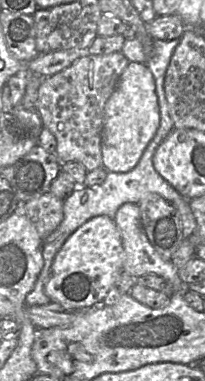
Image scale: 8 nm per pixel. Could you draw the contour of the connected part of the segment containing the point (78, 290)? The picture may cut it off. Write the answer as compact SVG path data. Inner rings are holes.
M99 215L78 227L57 252L45 284L51 301L65 307L90 307L102 303L123 271L124 249L114 220Z

